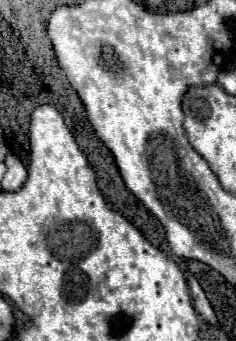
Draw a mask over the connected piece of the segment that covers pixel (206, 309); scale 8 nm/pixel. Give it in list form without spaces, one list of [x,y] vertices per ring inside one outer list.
[[[190,275],[190,277],[188,277],[188,285],[190,285],[190,293],[192,293],[192,301],[194,301],[194,309],[202,315],[202,319],[204,319],[206,323],[216,325],[214,309],[212,309],[212,305],[208,303],[208,299],[206,299],[206,295],[204,295],[202,287],[198,285],[196,277],[192,277],[192,275]]]

